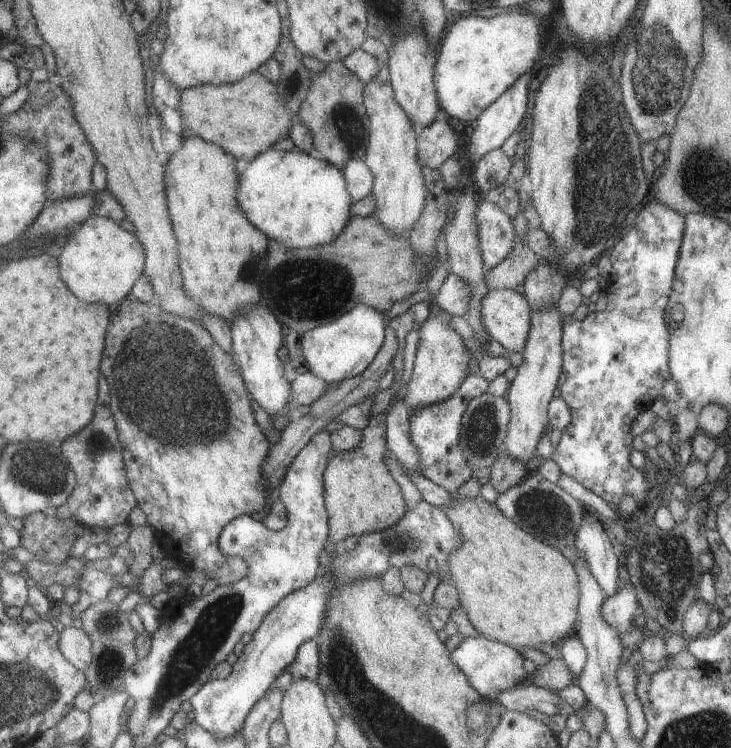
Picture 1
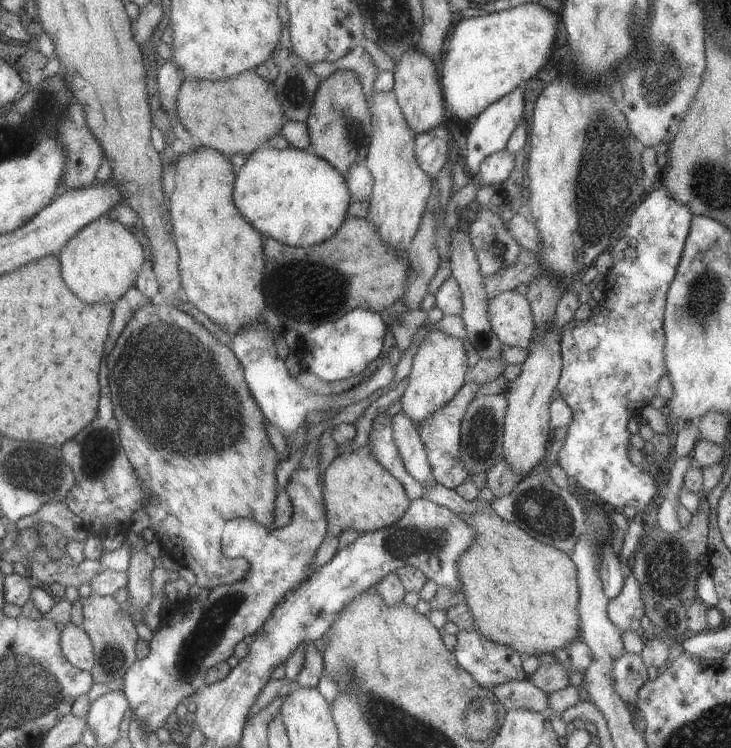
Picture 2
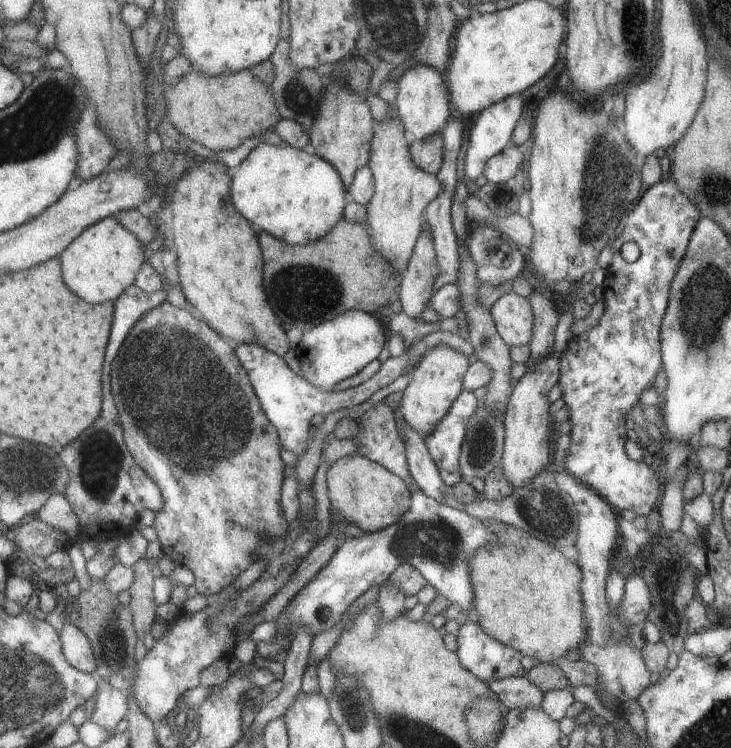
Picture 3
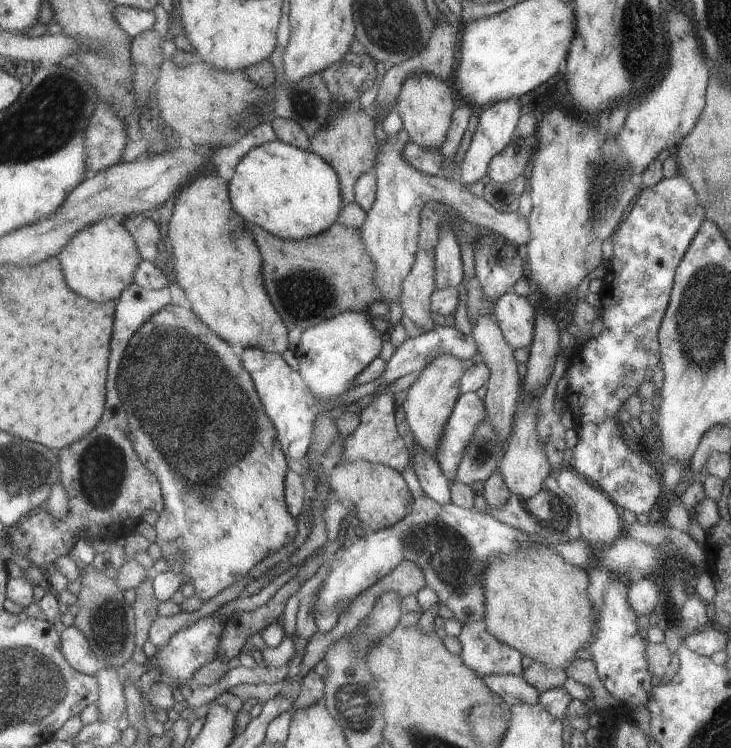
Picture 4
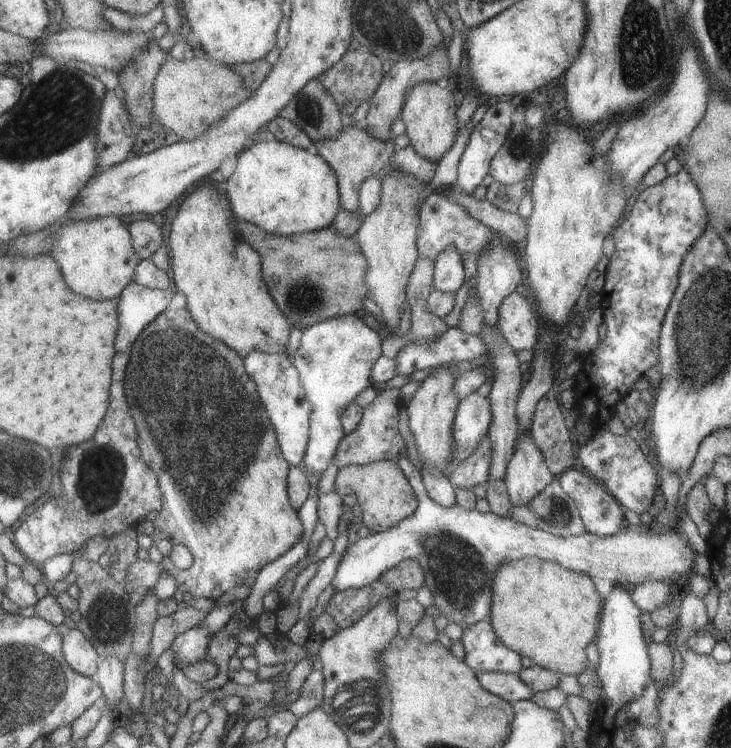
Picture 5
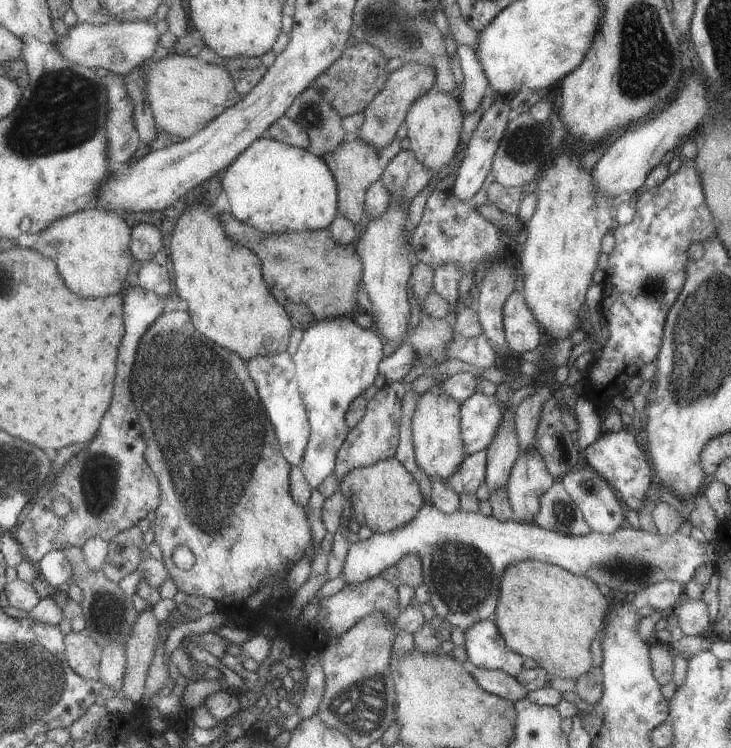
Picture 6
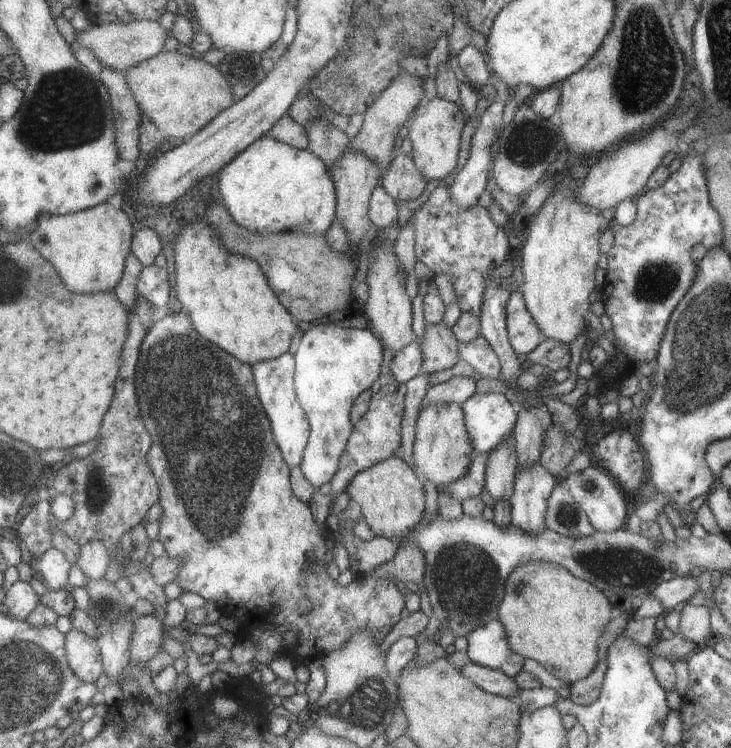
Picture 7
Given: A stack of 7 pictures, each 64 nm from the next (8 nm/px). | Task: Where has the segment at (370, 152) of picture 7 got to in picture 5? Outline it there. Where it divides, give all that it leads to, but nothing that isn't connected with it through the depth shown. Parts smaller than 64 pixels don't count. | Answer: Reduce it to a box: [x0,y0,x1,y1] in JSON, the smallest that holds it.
[364,43,453,141]

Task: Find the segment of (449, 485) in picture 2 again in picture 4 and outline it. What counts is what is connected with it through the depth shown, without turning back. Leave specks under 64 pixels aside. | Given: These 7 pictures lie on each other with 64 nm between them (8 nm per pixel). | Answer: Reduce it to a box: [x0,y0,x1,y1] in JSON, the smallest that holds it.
[435,391,485,484]

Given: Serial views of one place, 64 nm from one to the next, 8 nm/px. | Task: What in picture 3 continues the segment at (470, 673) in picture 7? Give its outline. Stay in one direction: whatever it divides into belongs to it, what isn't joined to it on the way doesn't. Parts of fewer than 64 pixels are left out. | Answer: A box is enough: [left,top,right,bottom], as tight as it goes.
[488,677,544,711]

